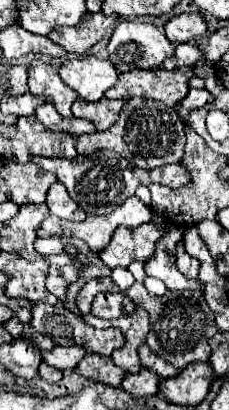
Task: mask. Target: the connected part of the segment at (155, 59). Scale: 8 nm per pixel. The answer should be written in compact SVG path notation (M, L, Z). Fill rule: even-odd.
M119 21L107 49L109 49L109 61L115 65L119 73L131 69L157 69L161 67L163 59L171 57L175 51L175 47L169 43L163 31L159 31L151 23L139 23L139 21Z

